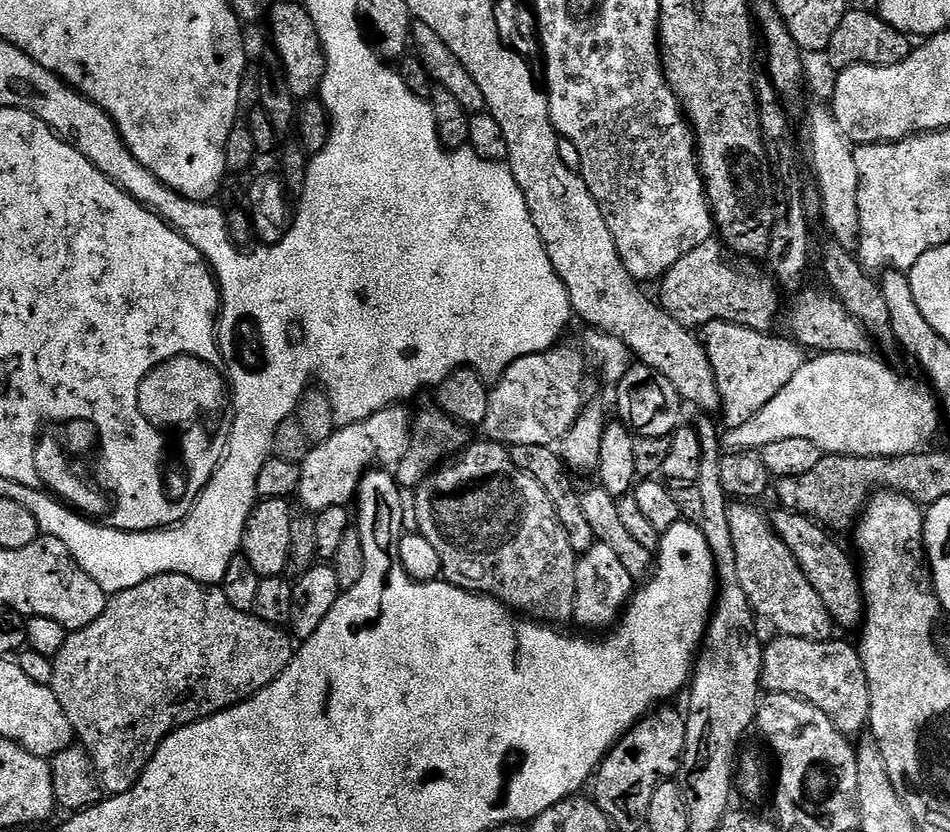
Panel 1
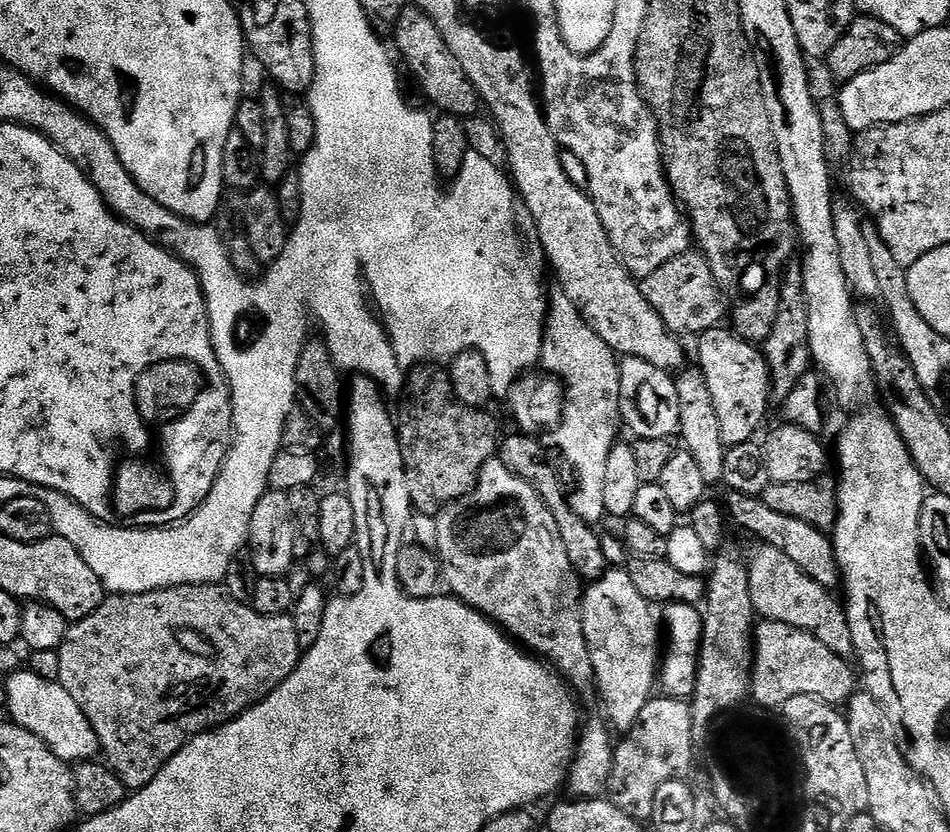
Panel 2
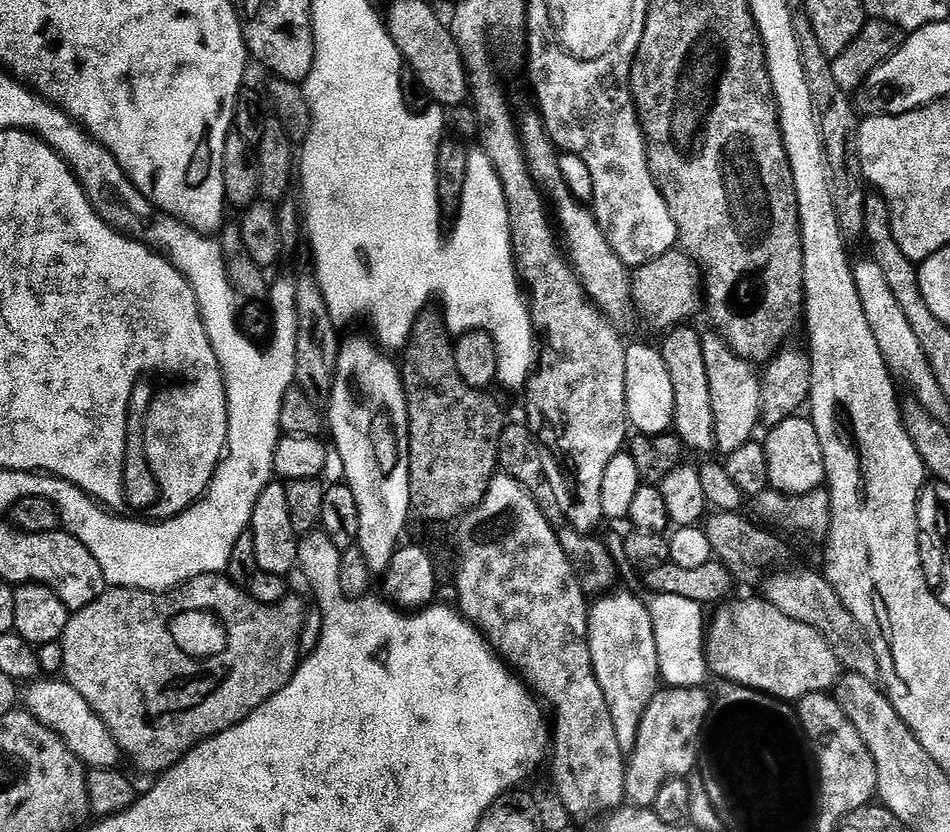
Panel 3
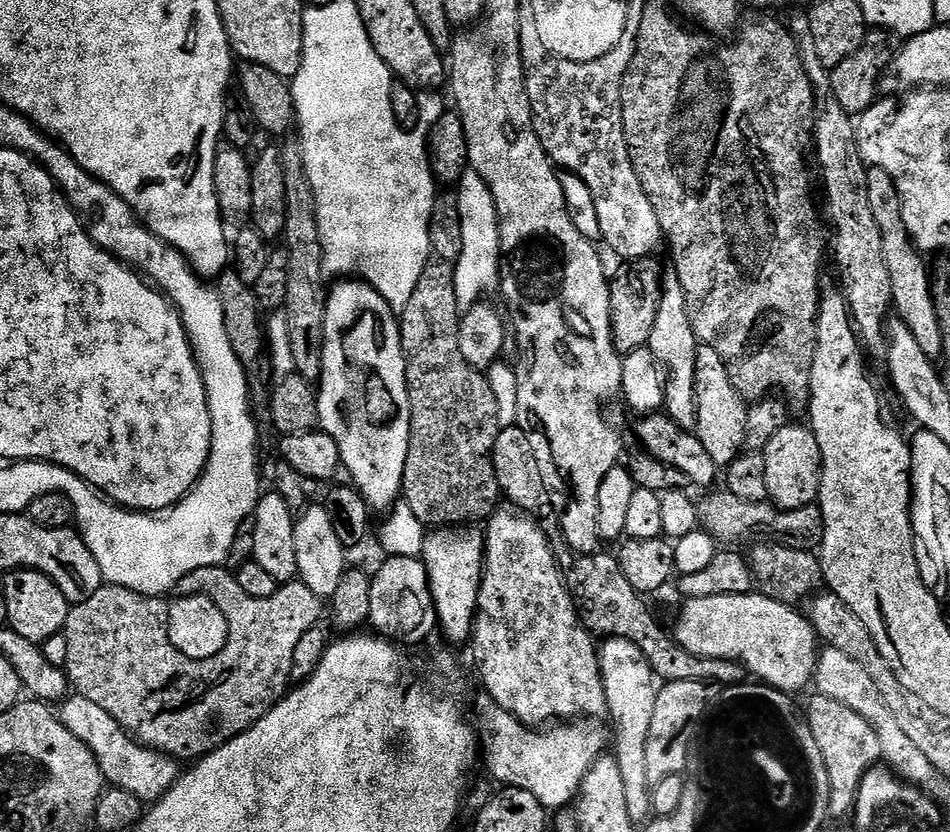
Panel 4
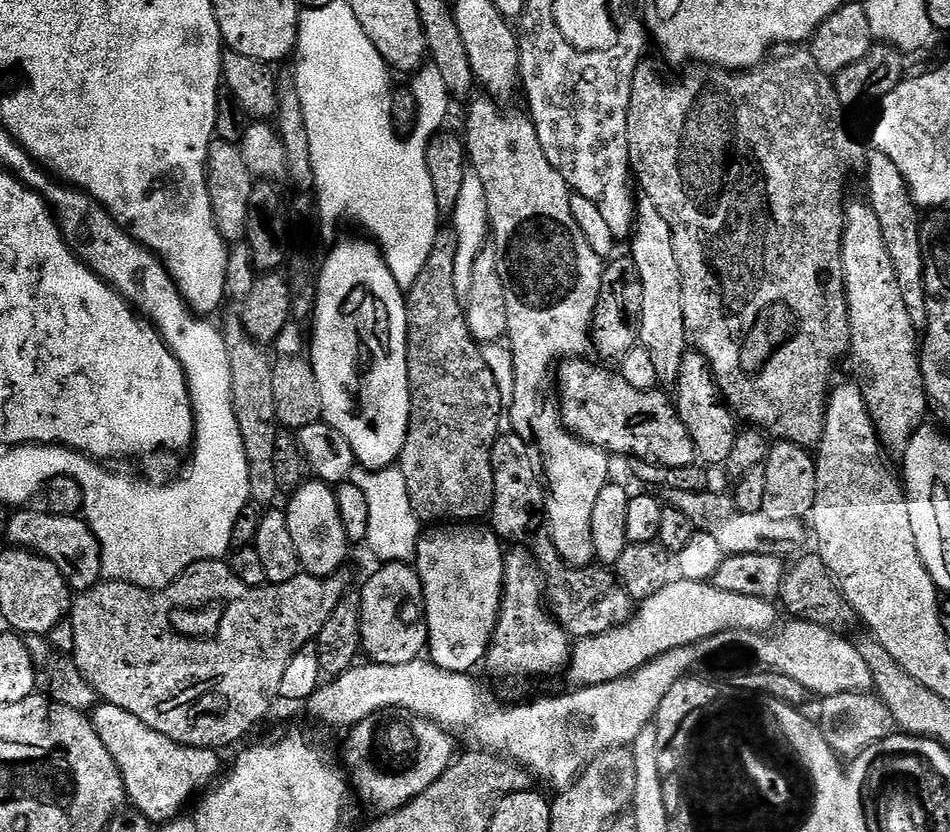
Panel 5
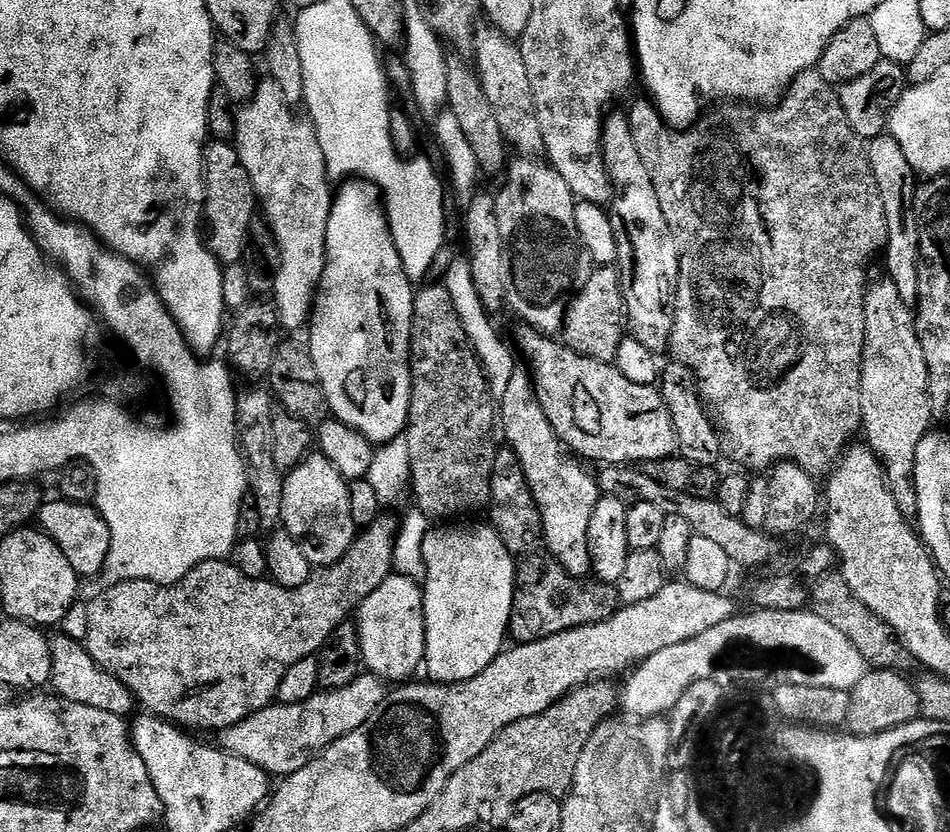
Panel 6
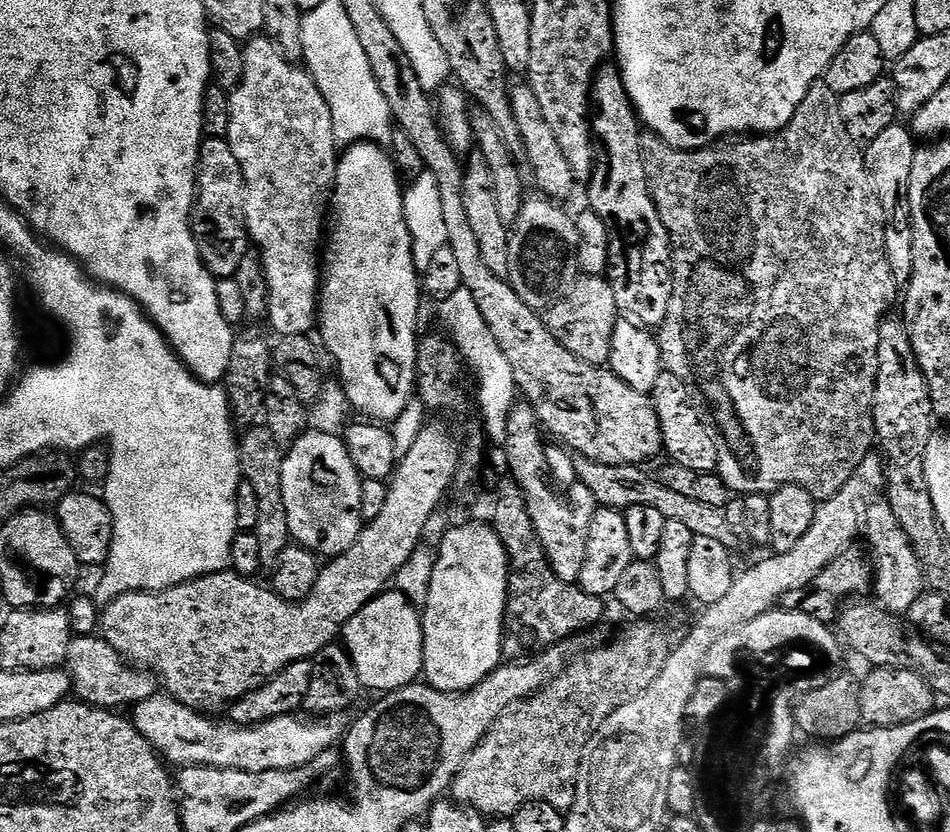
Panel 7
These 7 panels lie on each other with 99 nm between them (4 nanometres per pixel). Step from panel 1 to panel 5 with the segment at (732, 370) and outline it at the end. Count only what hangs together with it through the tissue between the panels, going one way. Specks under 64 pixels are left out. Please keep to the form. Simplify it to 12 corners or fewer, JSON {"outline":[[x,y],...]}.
{"outline":[[685,352],[676,413],[705,465],[724,466],[738,417],[700,352]]}

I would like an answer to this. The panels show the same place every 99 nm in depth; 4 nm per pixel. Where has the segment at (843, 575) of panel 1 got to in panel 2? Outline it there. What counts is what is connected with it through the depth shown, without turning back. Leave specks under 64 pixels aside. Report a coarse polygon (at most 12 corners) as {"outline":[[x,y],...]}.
{"outline":[[728,492],[726,516],[823,588],[841,587],[833,537]]}

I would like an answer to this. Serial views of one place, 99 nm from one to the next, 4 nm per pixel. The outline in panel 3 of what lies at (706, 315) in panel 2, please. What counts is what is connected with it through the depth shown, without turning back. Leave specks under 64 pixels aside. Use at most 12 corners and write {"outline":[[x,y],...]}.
{"outline":[[673,250],[630,276],[630,304],[659,334],[702,308],[702,277]]}

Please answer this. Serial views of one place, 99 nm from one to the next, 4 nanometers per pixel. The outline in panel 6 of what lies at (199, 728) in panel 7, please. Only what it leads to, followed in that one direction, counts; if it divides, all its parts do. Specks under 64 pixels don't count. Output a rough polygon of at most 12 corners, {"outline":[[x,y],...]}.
{"outline":[[362,674],[273,702],[219,733],[230,755],[283,778],[378,710]]}

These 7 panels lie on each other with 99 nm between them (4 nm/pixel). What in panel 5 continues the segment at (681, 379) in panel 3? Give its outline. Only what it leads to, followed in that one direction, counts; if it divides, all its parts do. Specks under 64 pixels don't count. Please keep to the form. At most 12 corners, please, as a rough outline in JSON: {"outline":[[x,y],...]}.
{"outline":[[636,202],[630,259],[642,282],[639,347],[661,385],[689,351],[670,226]]}

